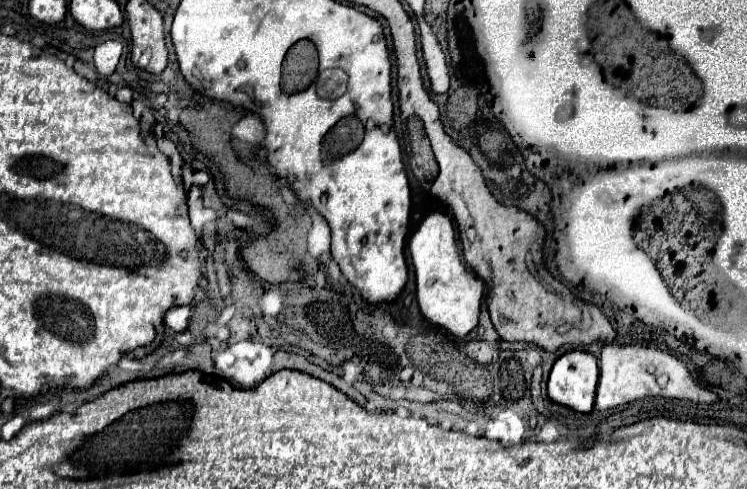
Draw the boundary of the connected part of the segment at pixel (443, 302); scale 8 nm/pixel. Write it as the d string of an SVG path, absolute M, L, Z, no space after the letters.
M442 210L430 212L410 240L410 254L416 272L416 296L422 314L458 338L464 338L478 324L484 282L472 274L460 260L456 246L456 228Z

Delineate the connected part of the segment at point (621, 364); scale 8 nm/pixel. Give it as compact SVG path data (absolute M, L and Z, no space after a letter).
M604 344L602 354L600 354L600 378L598 378L594 406L598 410L608 410L608 408L614 408L614 406L620 406L630 400L638 400L638 398L650 396L650 394L692 400L692 402L714 402L716 400L716 396L710 390L700 388L692 380L690 370L676 356L672 356L660 348L652 348L652 346Z

